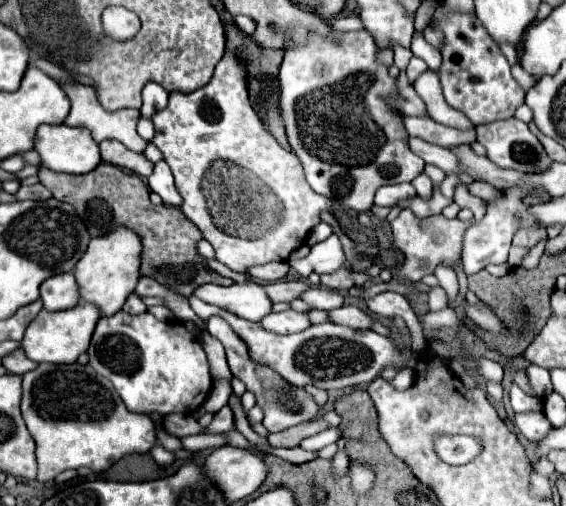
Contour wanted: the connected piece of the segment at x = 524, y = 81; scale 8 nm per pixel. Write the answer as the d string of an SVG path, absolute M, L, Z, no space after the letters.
M519 64L512 67L512 75L524 91L528 91L537 83L537 80L526 71L524 71Z

